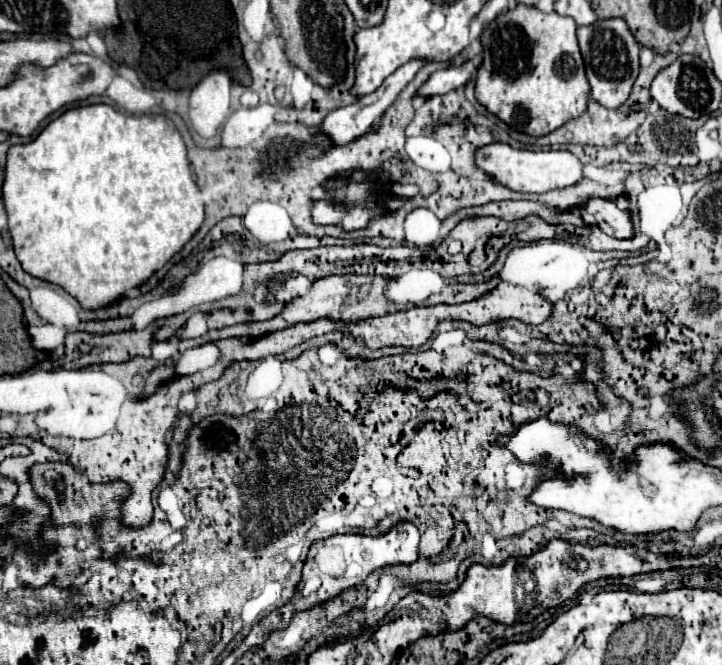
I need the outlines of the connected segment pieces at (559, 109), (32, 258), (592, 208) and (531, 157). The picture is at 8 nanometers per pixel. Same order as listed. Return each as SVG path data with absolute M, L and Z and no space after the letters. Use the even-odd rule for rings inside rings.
M516 6L500 14L482 32L482 46L484 58L476 78L476 100L512 130L538 138L584 114L590 102L590 86L572 18ZM520 116L528 120L518 120Z
M108 104L72 108L72 110L64 112L60 118L52 120L34 142L12 146L8 150L8 164L6 164L4 176L6 176L6 180L2 186L2 196L4 196L4 206L8 212L8 230L10 230L10 236L14 242L16 258L20 260L22 268L28 274L64 288L70 296L74 296L80 302L80 306L84 310L108 308L108 306L116 304L124 296L124 292L148 282L148 278L156 270L160 270L174 254L178 254L184 248L184 244L204 224L204 202L202 202L196 182L192 180L190 162L186 158L186 146L182 142L182 136L176 130L176 126L172 124L172 120L168 120L166 116L160 116L160 114L130 116L130 114L114 110Z
M590 200L586 206L586 212L592 214L600 226L602 232L606 232L612 238L618 240L632 240L634 238L634 226L630 222L630 208L628 204L622 204L622 200Z
M496 142L478 150L476 164L478 168L486 170L498 184L518 192L548 192L548 190L578 184L584 178L582 162L568 150L532 152L532 150L518 150L508 144Z

